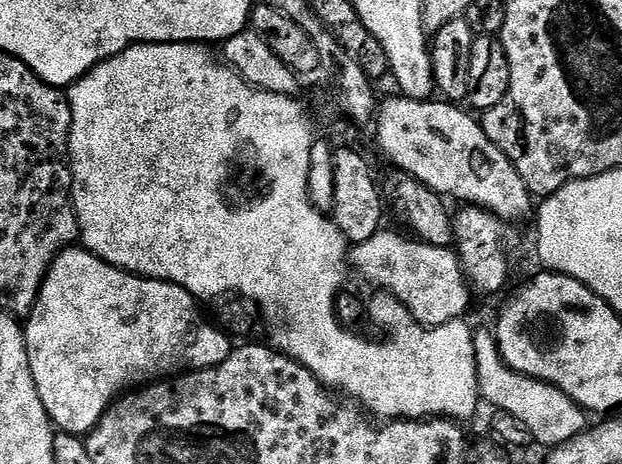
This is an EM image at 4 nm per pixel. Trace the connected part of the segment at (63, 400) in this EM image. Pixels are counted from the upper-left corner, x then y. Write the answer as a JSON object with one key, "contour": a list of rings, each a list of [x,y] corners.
{"contour":[[[70,247],[65,249],[55,260],[45,275],[45,281],[37,296],[27,320],[24,322],[25,346],[27,347],[27,359],[31,363],[31,375],[35,379],[35,387],[39,391],[39,399],[43,399],[43,407],[47,411],[50,422],[62,433],[75,433],[88,435],[97,426],[99,419],[109,410],[110,405],[122,396],[126,391],[136,390],[150,383],[156,383],[162,379],[172,379],[178,375],[191,373],[195,369],[210,369],[223,359],[227,359],[233,352],[234,342],[229,342],[225,333],[220,333],[207,318],[201,314],[198,298],[193,297],[183,287],[179,287],[170,281],[156,281],[150,277],[138,277],[136,273],[128,273],[103,259],[96,257],[84,247]]]}

